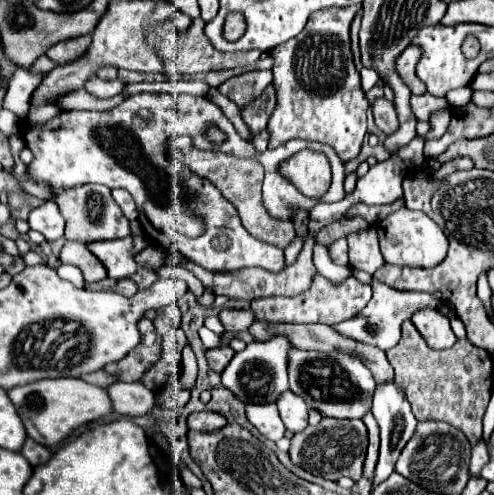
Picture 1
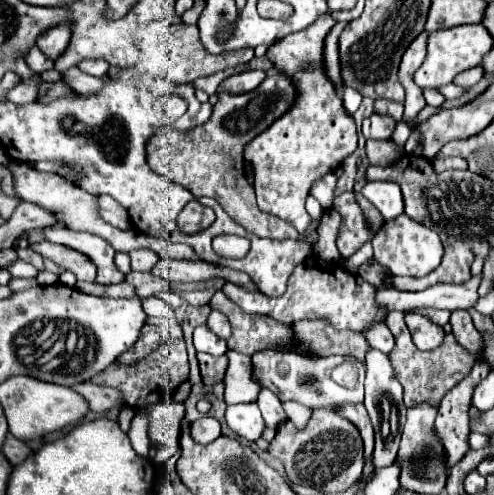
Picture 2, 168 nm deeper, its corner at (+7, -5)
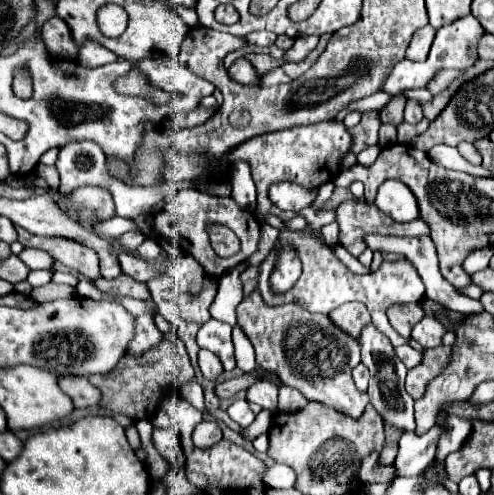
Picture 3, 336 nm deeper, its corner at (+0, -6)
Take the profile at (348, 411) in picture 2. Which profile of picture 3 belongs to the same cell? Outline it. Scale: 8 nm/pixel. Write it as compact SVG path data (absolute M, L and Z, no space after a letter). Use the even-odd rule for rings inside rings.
M253 292L247 298L243 298L243 302L237 306L237 322L243 328L243 332L247 334L247 338L253 342L255 360L257 360L259 368L269 370L285 386L291 386L291 388L299 390L311 402L321 402L321 404L331 406L337 412L343 412L345 416L353 416L353 418L359 418L363 414L365 406L369 404L369 396L367 396L367 392L357 390L357 386L353 382L353 376L351 376L353 368L361 362L359 340L349 336L341 328L337 328L327 314L313 314L299 304L267 306L263 302L261 294Z

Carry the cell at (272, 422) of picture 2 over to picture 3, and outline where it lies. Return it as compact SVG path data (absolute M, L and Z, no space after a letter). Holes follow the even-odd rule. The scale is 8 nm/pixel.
M259 380L247 388L247 400L253 404L259 404L265 410L275 412L277 410L277 386L273 386L271 382Z

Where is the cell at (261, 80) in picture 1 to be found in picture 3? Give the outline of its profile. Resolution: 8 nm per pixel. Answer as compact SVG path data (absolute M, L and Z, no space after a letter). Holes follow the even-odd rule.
M245 58L235 60L227 72L229 72L229 76L231 76L235 82L241 82L241 84L255 84L255 86L261 84L261 80L255 78L255 68L253 68Z

